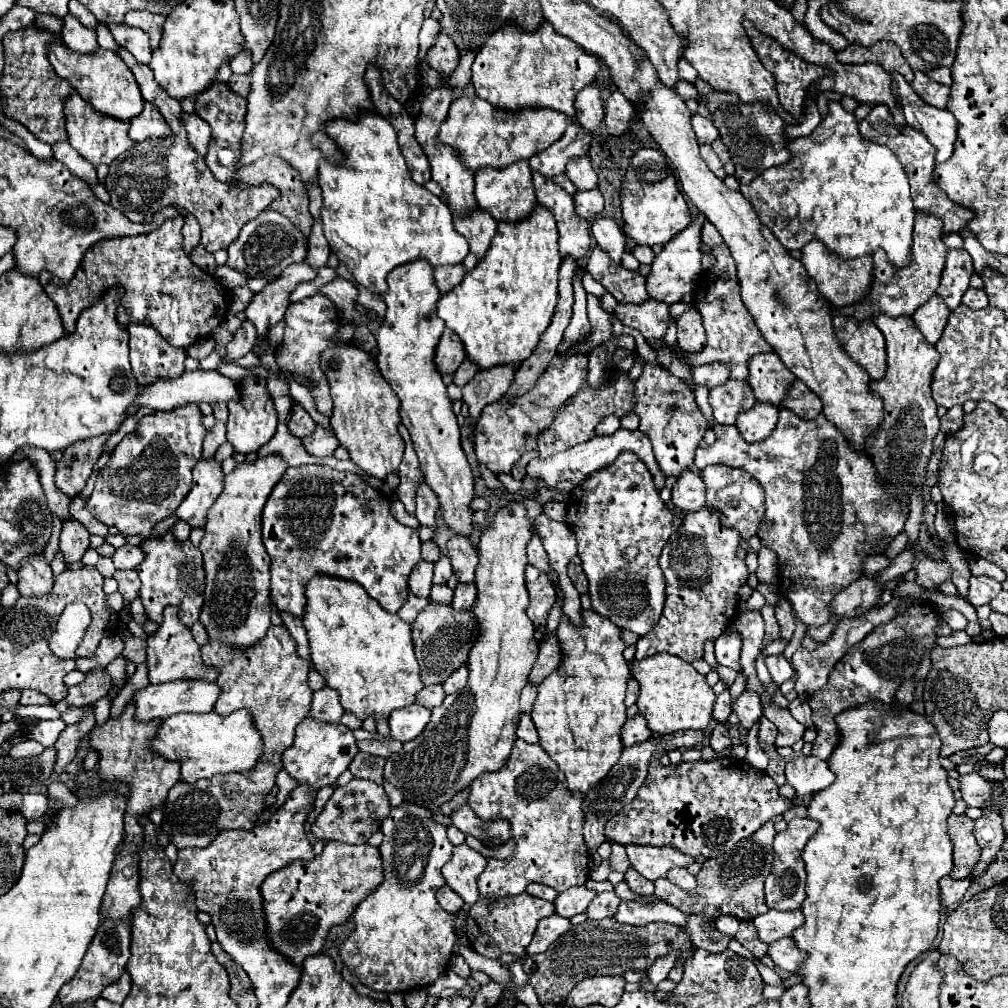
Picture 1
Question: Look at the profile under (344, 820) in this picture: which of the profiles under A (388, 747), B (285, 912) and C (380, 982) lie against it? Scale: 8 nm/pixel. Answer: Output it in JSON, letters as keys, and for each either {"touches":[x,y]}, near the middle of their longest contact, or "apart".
{"A":"apart","B":{"touches":[346,842]},"C":{"touches":[385,818]}}

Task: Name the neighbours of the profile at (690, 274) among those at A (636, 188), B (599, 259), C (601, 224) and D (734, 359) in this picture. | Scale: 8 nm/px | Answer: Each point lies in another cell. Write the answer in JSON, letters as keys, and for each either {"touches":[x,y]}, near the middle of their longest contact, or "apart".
{"A":{"touches":[678,232]},"B":{"touches":[646,288]},"C":"apart","D":{"touches":[697,281]}}

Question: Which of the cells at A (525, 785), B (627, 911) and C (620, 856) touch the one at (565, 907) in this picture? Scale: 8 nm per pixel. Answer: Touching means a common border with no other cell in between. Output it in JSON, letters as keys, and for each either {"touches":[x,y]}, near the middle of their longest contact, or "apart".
{"A":{"touches":[571,887]},"B":"apart","C":"apart"}

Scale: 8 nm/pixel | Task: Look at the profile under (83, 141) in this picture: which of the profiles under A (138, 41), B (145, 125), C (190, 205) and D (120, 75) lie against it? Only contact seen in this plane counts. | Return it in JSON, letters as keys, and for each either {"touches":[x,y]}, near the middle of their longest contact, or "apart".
{"A":"apart","B":{"touches":[128,134]},"C":{"touches":[122,152]},"D":{"touches":[98,111]}}

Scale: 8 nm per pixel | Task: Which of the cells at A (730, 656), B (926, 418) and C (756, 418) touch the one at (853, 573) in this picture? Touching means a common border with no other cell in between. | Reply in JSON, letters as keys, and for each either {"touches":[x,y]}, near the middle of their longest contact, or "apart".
{"A":"apart","B":{"touches":[880,482]},"C":{"touches":[758,440]}}

